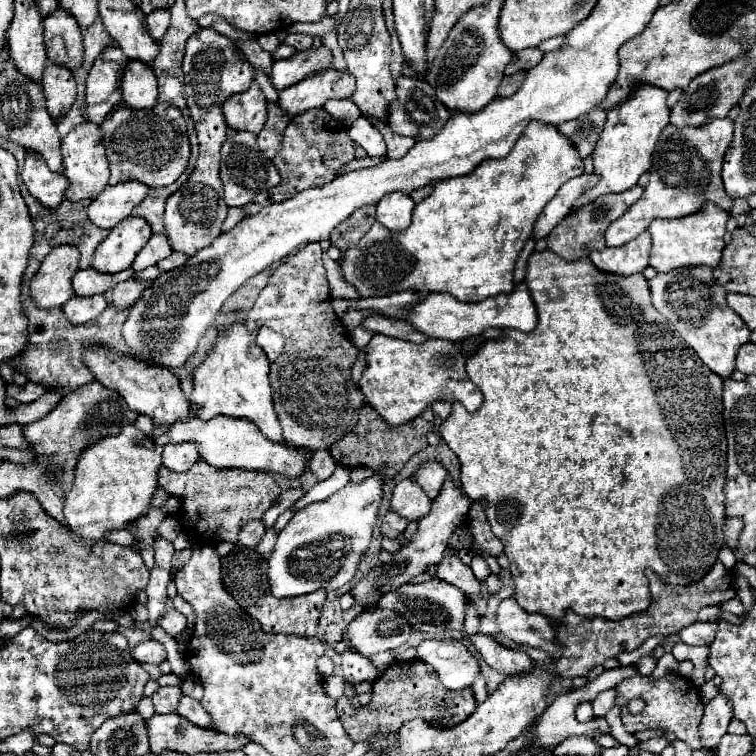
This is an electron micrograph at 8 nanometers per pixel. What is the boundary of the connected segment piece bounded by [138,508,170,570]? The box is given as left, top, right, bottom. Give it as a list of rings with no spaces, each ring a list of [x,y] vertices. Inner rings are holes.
[[[150,508],[140,520],[138,520],[138,532],[142,538],[142,550],[140,556],[144,558],[144,564],[148,570],[154,568],[154,550],[152,550],[152,542],[158,536],[158,524],[168,516],[170,512],[164,512],[160,508]]]

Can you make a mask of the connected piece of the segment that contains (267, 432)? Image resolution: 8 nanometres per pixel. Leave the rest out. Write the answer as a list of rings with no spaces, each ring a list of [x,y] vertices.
[[[238,318],[230,324],[230,328],[218,330],[216,342],[212,344],[204,362],[200,362],[194,370],[194,390],[190,400],[200,406],[198,418],[202,420],[210,420],[218,414],[248,418],[260,428],[266,438],[280,442],[284,438],[272,408],[272,390],[268,382],[270,362],[248,334],[250,332],[246,330],[246,324]]]

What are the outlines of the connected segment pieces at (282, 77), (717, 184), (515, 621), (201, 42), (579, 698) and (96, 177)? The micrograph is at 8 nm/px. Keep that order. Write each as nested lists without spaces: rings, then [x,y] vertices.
[[[322,46],[318,50],[304,50],[294,54],[292,58],[276,60],[270,70],[270,82],[276,90],[284,90],[302,78],[318,72],[320,68],[326,66],[326,62],[332,60],[332,54]]]
[[[714,118],[702,126],[672,126],[668,124],[656,144],[652,156],[652,178],[644,188],[642,198],[632,204],[612,226],[606,230],[608,246],[622,246],[642,234],[654,218],[680,218],[696,212],[706,202],[714,202],[720,208],[730,208],[732,198],[724,192],[720,178],[724,154],[732,142],[734,122],[730,118]]]
[[[506,598],[500,602],[498,630],[518,644],[542,648],[552,658],[560,656],[562,648],[554,642],[554,630],[550,618],[522,610],[514,598]]]
[[[200,28],[186,42],[182,72],[186,84],[186,102],[200,140],[200,156],[188,182],[168,198],[164,224],[172,250],[194,256],[198,250],[210,246],[216,236],[220,236],[222,222],[228,214],[228,206],[222,198],[220,180],[220,148],[222,142],[226,142],[228,132],[222,104],[226,98],[244,92],[252,84],[254,66],[242,56],[234,40],[218,34],[212,28]]]
[[[632,664],[632,666],[620,666],[620,668],[614,668],[614,670],[606,670],[606,672],[600,674],[598,678],[586,682],[584,686],[578,686],[578,688],[572,686],[570,690],[566,690],[564,694],[560,694],[540,716],[534,718],[532,726],[526,730],[526,732],[532,732],[532,736],[526,738],[526,746],[528,746],[528,744],[538,744],[538,746],[548,746],[548,748],[552,748],[552,746],[558,746],[562,740],[566,740],[566,738],[570,738],[570,736],[592,736],[592,734],[594,734],[594,728],[596,728],[596,720],[592,720],[592,722],[588,722],[588,724],[580,724],[580,722],[574,718],[574,712],[576,712],[578,704],[582,704],[582,702],[592,702],[600,692],[610,690],[610,688],[614,688],[618,682],[630,680],[630,678],[636,678],[636,676],[640,676],[640,672],[638,672],[636,666]]]
[[[82,122],[66,138],[62,140],[62,164],[64,164],[64,176],[70,180],[70,186],[66,190],[66,198],[72,202],[90,198],[100,194],[100,190],[108,184],[108,158],[106,158],[106,148],[102,140],[102,128],[92,122]]]

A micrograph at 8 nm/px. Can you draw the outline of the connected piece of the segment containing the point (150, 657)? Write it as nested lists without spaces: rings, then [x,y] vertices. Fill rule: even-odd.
[[[146,640],[140,642],[134,650],[132,650],[134,660],[138,662],[148,662],[148,664],[160,664],[166,660],[166,650],[158,640]]]

